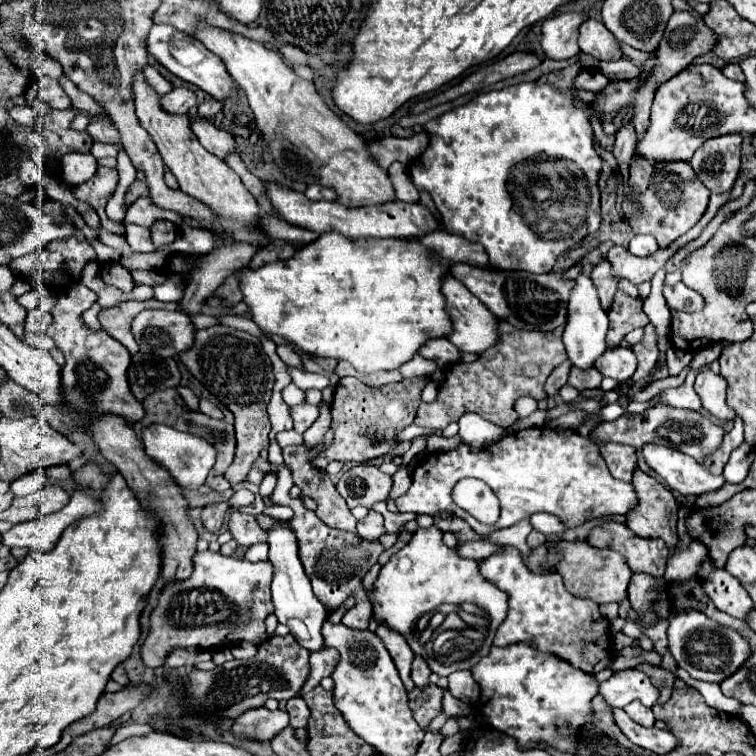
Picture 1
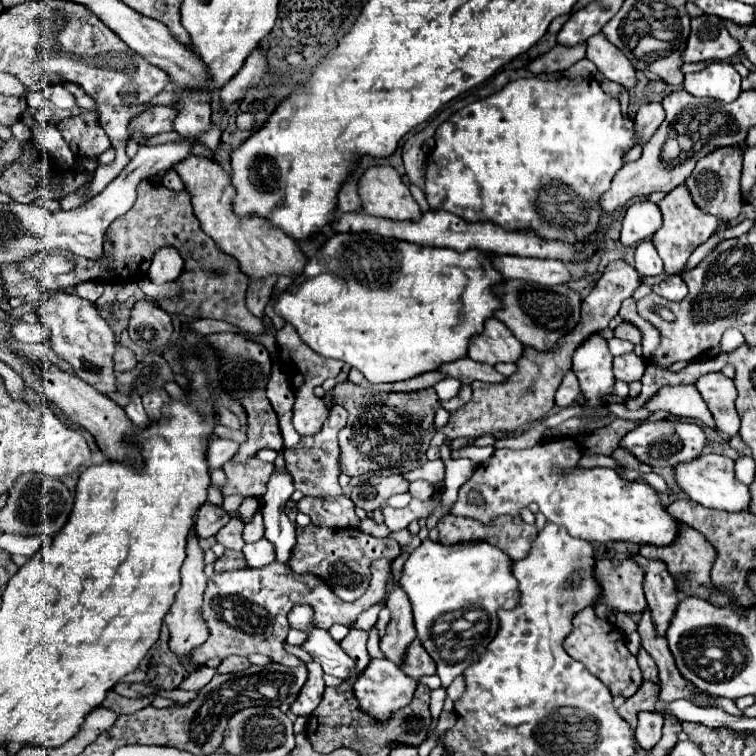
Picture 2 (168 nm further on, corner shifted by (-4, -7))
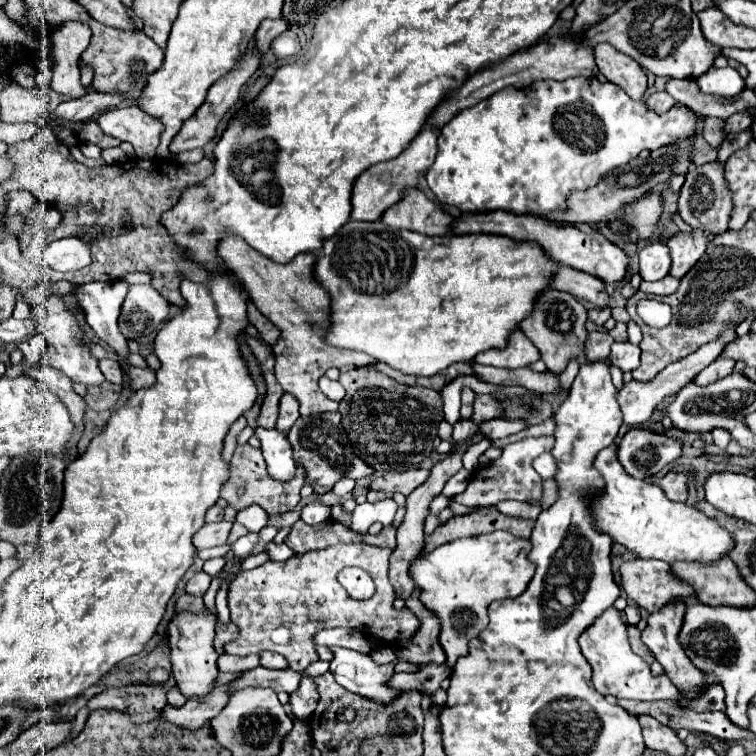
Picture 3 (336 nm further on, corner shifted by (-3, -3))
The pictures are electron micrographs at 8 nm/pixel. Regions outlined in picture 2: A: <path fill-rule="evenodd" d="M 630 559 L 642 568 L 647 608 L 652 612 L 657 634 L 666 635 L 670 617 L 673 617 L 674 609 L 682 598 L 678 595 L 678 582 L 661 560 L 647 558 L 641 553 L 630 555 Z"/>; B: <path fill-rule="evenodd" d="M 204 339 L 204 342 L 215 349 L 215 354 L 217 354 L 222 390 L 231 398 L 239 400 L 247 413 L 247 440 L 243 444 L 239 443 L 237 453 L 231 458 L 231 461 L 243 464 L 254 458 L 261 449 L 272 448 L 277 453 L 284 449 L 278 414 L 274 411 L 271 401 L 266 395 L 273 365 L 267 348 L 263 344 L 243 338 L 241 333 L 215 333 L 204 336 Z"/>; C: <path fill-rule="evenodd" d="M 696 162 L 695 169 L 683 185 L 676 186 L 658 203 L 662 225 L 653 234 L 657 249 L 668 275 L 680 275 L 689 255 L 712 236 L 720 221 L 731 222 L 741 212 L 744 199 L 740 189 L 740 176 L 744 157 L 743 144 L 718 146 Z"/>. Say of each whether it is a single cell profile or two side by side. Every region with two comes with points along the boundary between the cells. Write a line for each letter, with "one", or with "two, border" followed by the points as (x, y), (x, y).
A: one
B: one
C: two, border (684, 182), (692, 199), (704, 211), (715, 215), (720, 220)

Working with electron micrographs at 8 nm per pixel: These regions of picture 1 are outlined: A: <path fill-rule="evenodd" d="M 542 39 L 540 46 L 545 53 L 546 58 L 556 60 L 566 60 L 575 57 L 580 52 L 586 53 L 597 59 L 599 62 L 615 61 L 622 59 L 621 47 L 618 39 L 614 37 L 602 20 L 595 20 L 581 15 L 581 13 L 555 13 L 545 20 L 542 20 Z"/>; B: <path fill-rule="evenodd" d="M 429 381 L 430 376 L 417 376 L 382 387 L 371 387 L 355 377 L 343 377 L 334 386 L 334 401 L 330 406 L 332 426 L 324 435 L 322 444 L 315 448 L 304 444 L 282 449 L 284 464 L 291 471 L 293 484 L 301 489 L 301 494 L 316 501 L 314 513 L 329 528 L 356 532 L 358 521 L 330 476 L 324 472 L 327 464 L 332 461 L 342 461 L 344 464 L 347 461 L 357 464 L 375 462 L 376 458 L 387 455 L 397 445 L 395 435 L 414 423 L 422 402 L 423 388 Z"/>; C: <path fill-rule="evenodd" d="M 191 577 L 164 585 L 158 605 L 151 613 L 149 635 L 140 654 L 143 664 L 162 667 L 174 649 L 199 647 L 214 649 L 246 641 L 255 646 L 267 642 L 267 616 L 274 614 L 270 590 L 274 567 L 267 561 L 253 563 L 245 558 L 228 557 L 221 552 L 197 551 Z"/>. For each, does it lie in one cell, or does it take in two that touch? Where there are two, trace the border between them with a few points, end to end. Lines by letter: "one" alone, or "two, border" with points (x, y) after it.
A: two, border (588, 20), (579, 28), (577, 44), (580, 51)
B: two, border (331, 427), (333, 430), (331, 443), (312, 461), (318, 468), (323, 470)
C: one

